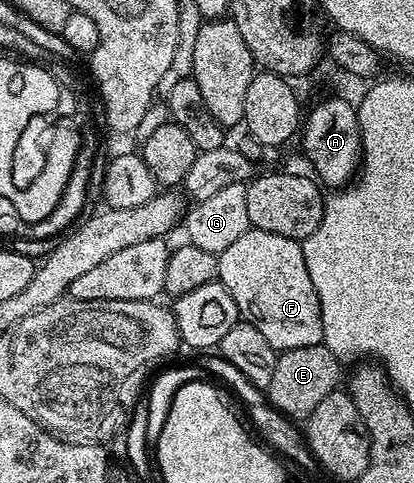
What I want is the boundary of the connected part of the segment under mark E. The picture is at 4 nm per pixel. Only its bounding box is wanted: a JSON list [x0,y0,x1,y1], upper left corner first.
[267,344,342,422]

